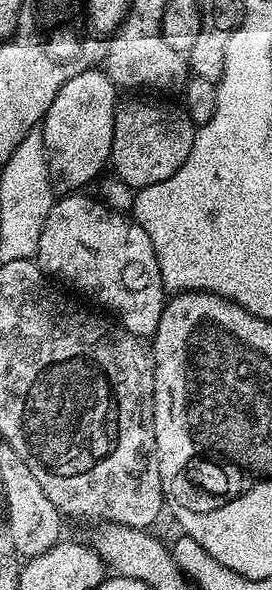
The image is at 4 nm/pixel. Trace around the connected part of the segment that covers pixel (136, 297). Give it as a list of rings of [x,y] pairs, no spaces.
[[[78,192],[59,197],[48,212],[48,220],[44,220],[36,261],[43,274],[59,283],[67,282],[71,291],[79,290],[83,299],[91,298],[95,302],[95,307],[103,306],[98,308],[111,310],[106,312],[113,315],[118,325],[128,332],[143,340],[153,339],[160,324],[162,309],[168,301],[168,291],[162,284],[160,264],[156,260],[152,240],[148,240],[148,232],[144,232],[144,228],[140,228],[133,217],[111,210],[98,198],[83,198]]]

